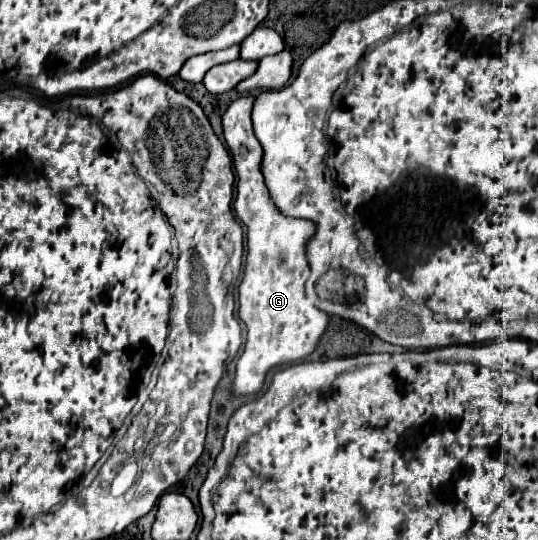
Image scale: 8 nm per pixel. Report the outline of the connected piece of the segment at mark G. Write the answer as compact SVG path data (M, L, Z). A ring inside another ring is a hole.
M242 96L234 100L222 116L224 138L232 150L234 168L238 172L238 194L234 200L234 210L242 224L248 228L248 268L244 272L238 296L240 318L246 324L246 348L236 362L236 380L232 386L232 390L242 396L256 394L262 388L270 368L296 362L312 354L328 326L328 314L312 306L304 296L304 282L310 274L304 256L304 244L314 234L314 224L310 220L286 218L278 214L270 202L260 172L262 148L254 136L250 120L252 102L252 96Z

